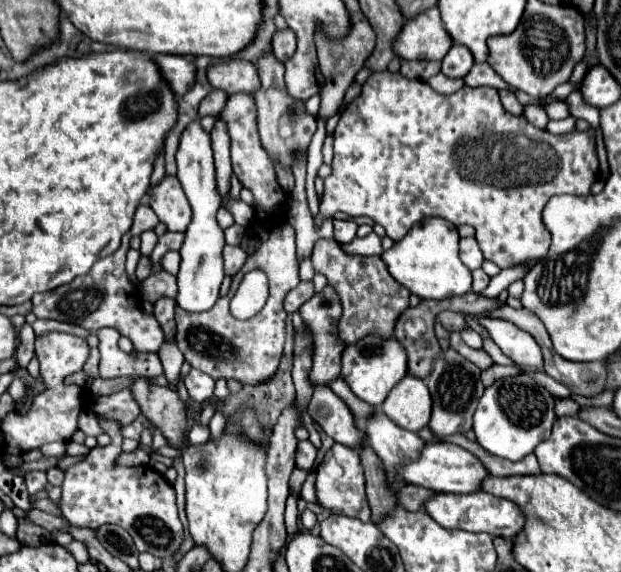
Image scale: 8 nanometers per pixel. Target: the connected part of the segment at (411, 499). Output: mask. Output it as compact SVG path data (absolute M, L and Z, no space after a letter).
M407 485L403 487L403 491L399 491L399 503L403 503L403 507L407 507L409 511L421 511L423 503L435 495L435 491L429 491L425 487L417 487L417 485Z

